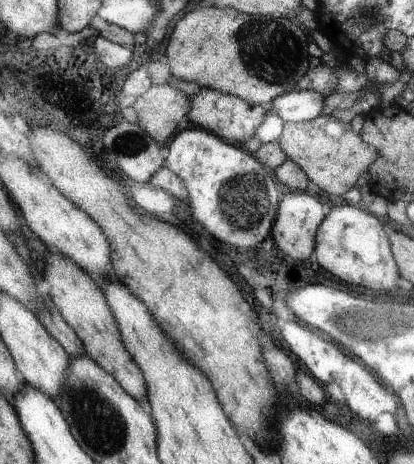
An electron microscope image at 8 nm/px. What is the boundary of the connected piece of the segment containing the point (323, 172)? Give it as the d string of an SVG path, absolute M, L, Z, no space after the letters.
M330 112L320 115L310 122L285 122L282 134L278 140L287 158L295 162L303 171L306 171L308 178L316 186L319 186L324 192L328 192L328 194L340 197L340 199L344 198L346 192L356 186L356 178L360 178L360 174L366 172L368 166L371 166L379 158L377 148L374 148L374 156L372 156L372 146L362 136L358 136L356 132L350 130L350 123L334 118L334 115Z

